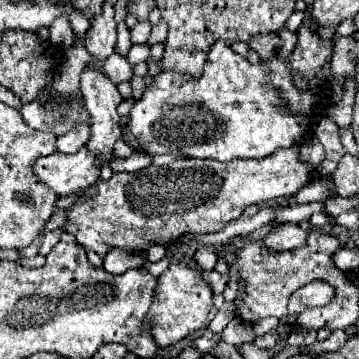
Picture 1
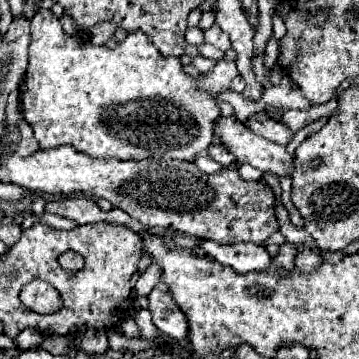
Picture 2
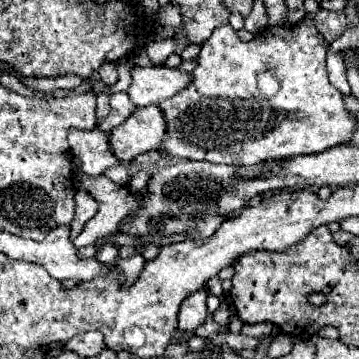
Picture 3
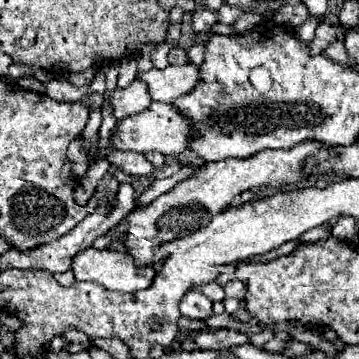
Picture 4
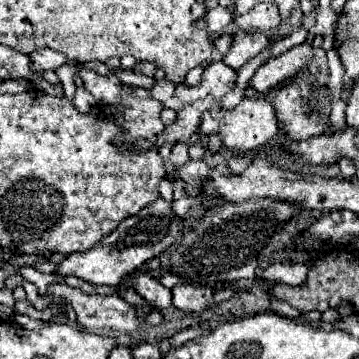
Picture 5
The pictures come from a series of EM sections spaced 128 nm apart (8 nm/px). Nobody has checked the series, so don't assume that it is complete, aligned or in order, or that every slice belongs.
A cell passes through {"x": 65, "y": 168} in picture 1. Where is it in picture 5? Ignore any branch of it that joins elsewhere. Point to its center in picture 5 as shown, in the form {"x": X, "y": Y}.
{"x": 244, "y": 129}

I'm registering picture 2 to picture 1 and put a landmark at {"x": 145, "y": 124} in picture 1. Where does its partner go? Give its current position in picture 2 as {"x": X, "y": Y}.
{"x": 213, "y": 124}

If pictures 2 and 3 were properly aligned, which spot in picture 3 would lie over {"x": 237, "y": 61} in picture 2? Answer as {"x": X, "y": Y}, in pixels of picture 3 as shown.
{"x": 121, "y": 61}

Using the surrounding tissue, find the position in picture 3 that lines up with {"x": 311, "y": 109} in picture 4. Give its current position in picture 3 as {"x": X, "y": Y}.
{"x": 318, "y": 111}

